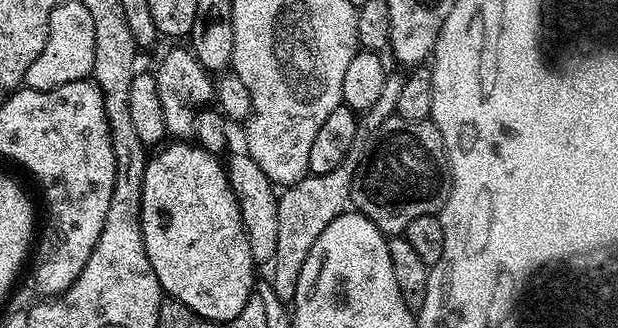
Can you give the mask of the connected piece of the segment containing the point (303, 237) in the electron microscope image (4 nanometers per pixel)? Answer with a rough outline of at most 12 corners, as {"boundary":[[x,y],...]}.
{"boundary":[[355,130],[329,174],[279,195],[269,279],[292,303],[303,263],[351,200],[372,137]]}

